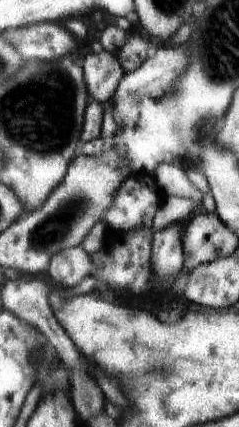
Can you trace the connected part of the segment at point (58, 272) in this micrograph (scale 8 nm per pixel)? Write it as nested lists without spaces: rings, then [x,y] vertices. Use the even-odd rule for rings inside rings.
[[[82,247],[70,248],[70,250],[64,250],[64,252],[58,252],[52,256],[50,260],[50,266],[48,266],[48,274],[59,285],[65,288],[74,288],[77,286],[83,278],[88,278],[92,274],[92,258],[90,254],[86,253]]]

